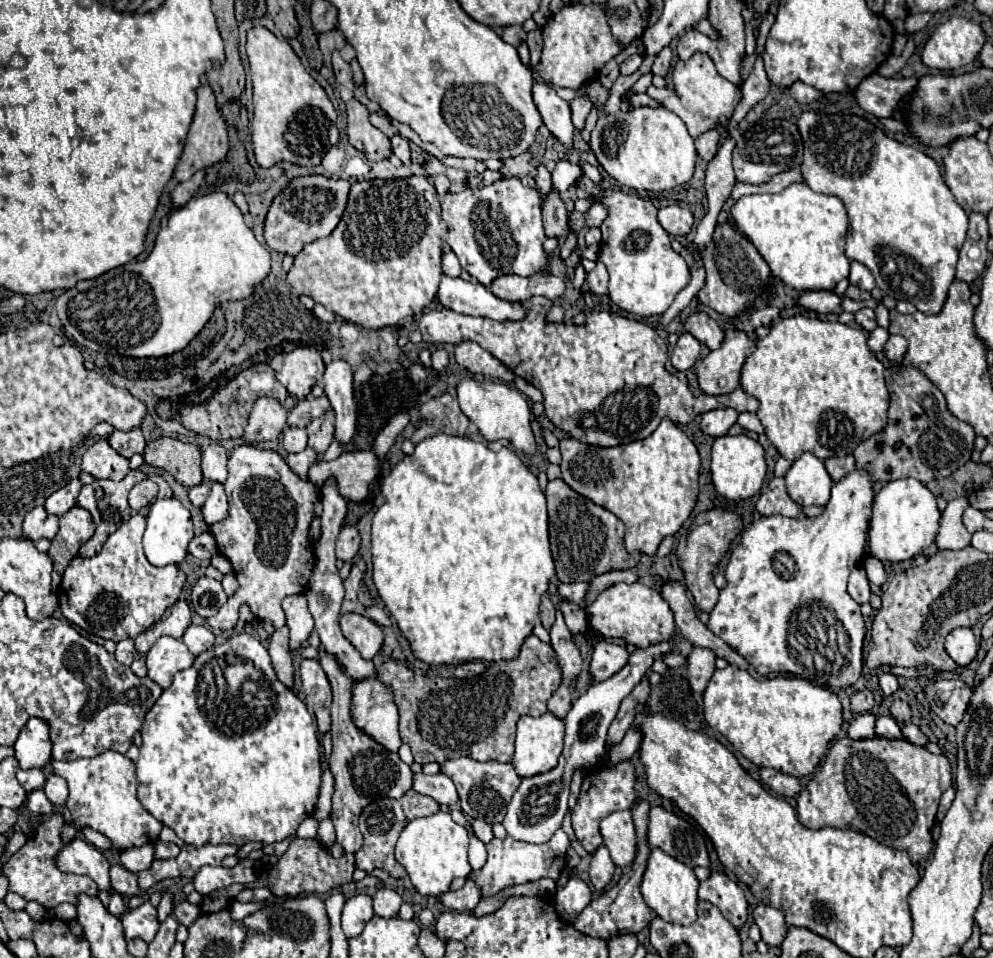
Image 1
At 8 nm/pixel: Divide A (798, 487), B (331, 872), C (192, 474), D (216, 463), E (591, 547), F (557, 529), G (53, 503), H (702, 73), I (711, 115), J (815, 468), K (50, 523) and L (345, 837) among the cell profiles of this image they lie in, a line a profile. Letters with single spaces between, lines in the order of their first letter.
A J
B
C
D
E F
G
H I
K
L

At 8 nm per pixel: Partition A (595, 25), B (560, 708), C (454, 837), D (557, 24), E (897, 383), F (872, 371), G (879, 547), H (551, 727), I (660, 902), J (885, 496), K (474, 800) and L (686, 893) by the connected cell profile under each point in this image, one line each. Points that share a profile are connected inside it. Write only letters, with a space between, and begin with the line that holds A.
A D
B
C
E
F
G J
H
I L
K

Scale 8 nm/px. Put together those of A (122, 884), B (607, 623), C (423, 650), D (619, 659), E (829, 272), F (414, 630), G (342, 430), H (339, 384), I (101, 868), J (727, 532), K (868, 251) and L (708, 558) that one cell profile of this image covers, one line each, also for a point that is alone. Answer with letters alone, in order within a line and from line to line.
A
B
C F
D
E
G H
I
J L
K

